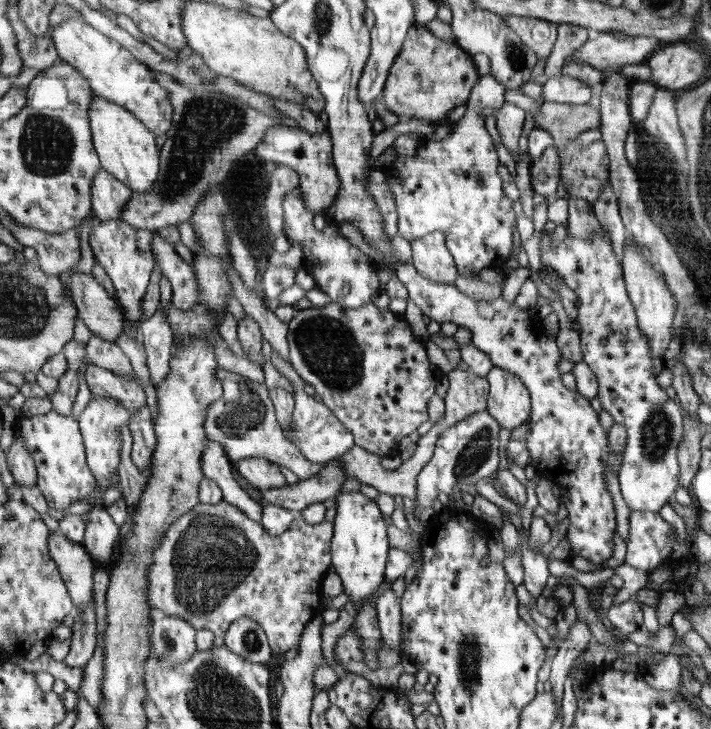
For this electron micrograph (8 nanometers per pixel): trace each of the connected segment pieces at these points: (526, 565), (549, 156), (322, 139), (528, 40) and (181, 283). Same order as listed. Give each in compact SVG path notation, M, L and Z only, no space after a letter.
M528 538L522 541L522 570L524 570L524 586L528 592L538 599L542 594L550 578L551 574L548 571L548 561L542 553L534 551L528 545Z
M548 146L547 150L536 162L530 163L529 174L531 186L543 198L553 198L561 180L561 163L556 146Z
M272 126L266 130L264 140L254 150L265 162L285 164L299 175L299 186L304 204L312 214L325 215L339 192L339 179L333 162L330 131L307 135L298 127Z
M525 15L504 16L503 19L518 34L522 43L535 52L537 58L548 62L558 37L556 25L542 18Z
M158 233L152 237L152 252L163 276L171 282L172 305L180 310L192 309L200 297L194 268L180 258L172 244Z

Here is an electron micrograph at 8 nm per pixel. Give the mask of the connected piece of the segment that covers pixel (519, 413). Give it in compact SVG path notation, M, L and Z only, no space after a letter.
M494 366L486 380L490 382L487 412L503 428L514 431L522 427L530 418L527 386L512 373Z

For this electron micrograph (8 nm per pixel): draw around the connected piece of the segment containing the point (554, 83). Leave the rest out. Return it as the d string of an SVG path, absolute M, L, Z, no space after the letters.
M558 74L550 76L542 86L542 98L553 103L582 105L590 102L592 90L578 79Z

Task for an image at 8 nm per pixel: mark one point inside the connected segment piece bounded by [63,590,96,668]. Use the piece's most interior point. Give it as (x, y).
(83, 647)

